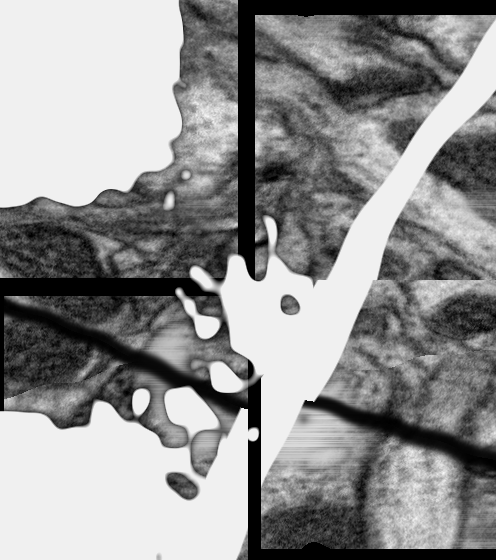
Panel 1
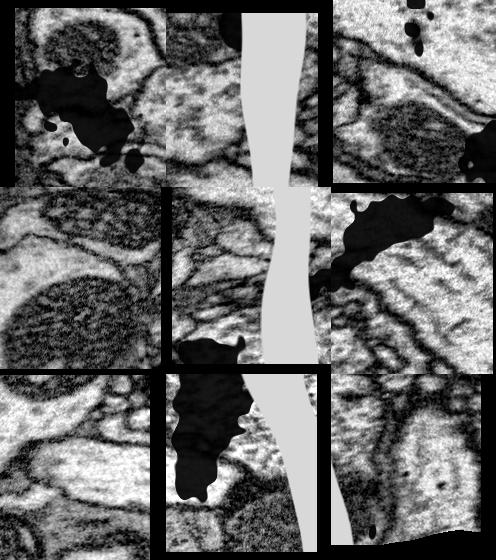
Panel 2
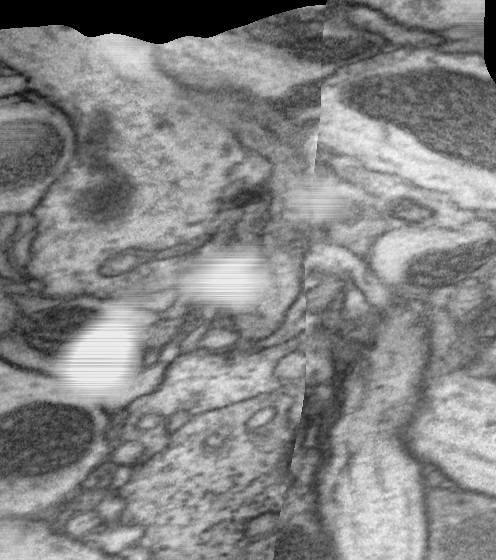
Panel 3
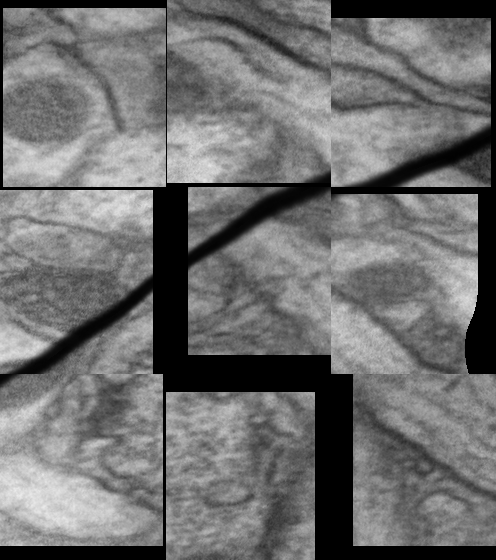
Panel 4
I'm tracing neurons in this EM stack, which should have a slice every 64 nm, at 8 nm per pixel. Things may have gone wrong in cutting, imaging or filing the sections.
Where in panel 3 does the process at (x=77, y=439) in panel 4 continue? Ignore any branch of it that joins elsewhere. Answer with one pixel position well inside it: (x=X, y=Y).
(x=83, y=523)

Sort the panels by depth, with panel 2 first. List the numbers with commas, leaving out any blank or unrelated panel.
2, 4, 1, 3

